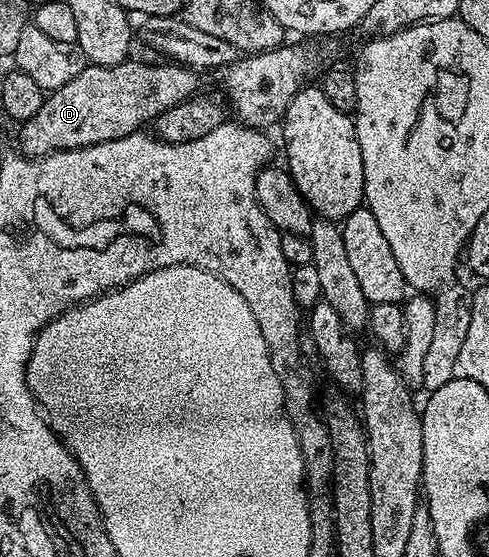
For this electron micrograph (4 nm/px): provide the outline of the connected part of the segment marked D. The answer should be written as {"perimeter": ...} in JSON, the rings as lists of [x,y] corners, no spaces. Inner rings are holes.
{"perimeter":[[[127,61],[111,67],[87,65],[68,85],[49,92],[40,113],[21,124],[22,143],[30,153],[71,151],[77,147],[116,141],[141,132],[155,117],[199,94],[199,72],[181,65],[134,63]]]}

